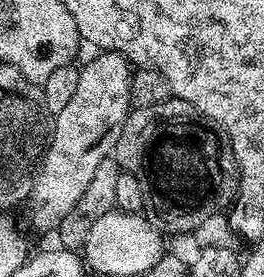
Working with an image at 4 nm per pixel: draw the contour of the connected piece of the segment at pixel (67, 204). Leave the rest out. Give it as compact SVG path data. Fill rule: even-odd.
M100 52L80 68L78 87L70 103L55 113L48 150L26 201L28 220L38 231L55 233L60 223L73 215L78 202L88 195L88 187L97 179L100 164L113 155L118 134L122 134L122 126L132 108L132 73L128 59L117 52Z

